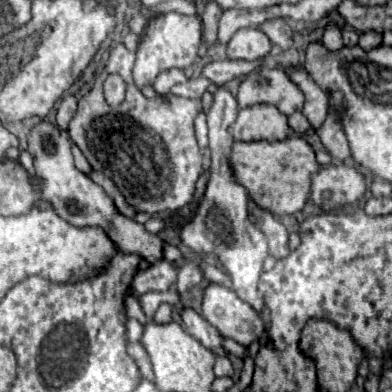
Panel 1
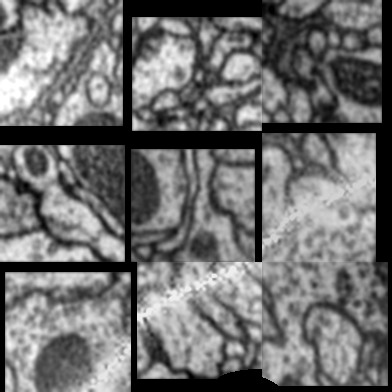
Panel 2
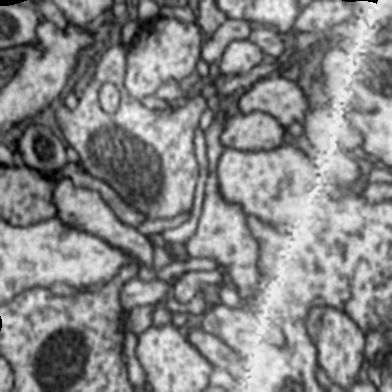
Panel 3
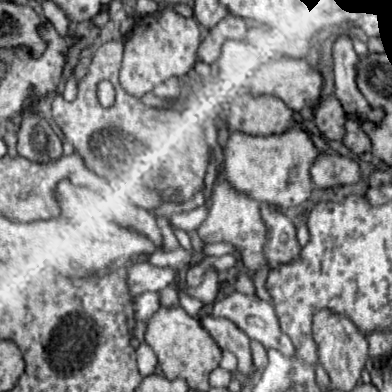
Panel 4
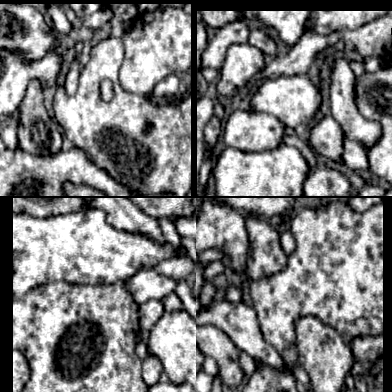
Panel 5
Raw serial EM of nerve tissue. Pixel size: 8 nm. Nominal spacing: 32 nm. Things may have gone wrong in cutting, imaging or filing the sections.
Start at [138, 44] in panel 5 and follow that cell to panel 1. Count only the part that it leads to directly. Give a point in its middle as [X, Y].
[172, 41]

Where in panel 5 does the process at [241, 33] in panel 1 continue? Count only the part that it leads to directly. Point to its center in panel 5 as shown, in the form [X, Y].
[243, 60]

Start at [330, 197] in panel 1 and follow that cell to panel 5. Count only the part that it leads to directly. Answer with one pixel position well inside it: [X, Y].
[322, 185]

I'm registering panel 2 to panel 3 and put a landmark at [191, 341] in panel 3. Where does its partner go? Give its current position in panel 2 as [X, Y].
[206, 312]

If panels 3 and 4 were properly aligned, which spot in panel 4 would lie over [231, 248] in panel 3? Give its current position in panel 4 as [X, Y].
[241, 232]

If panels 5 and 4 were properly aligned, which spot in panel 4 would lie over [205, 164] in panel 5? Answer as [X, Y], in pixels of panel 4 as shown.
[211, 147]

